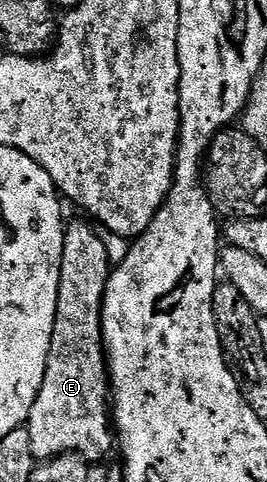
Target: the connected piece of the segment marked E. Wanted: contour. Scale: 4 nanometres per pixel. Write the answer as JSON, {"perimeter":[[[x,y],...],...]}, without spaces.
{"perimeter":[[[68,222],[63,232],[53,341],[49,345],[45,381],[41,381],[41,389],[25,424],[31,452],[37,461],[72,453],[88,461],[103,461],[111,447],[113,451],[108,359],[104,354],[102,333],[103,298],[113,264],[104,236],[98,235],[90,227],[92,224],[87,223]]]}

